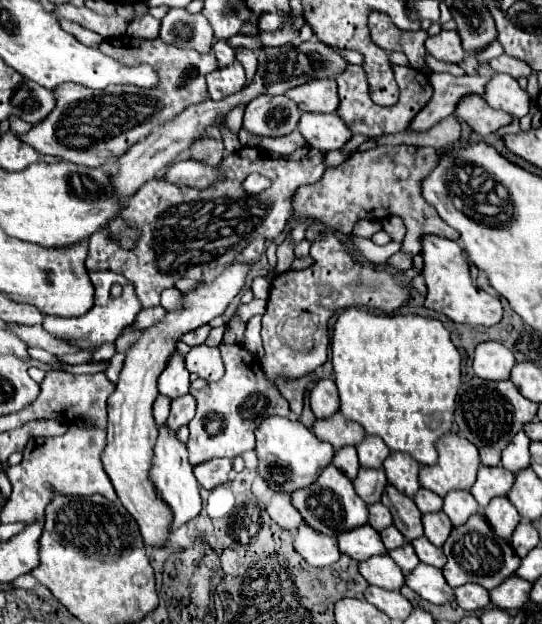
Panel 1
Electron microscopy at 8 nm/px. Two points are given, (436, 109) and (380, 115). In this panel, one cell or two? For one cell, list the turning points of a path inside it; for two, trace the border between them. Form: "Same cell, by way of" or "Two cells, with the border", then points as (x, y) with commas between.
Two cells, with the border (409, 128), (411, 122), (415, 119), (415, 116), (417, 116), (417, 114), (423, 108), (425, 108), (425, 106), (431, 101), (432, 84), (429, 75)

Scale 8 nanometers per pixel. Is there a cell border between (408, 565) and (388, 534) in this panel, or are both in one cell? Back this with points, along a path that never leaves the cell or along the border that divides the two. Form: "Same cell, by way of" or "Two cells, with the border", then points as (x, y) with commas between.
Two cells, with the border (388, 553), (392, 552), (395, 548), (400, 548), (403, 544), (406, 544), (408, 541)

